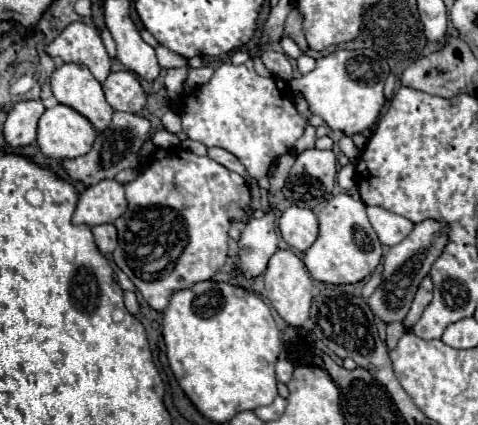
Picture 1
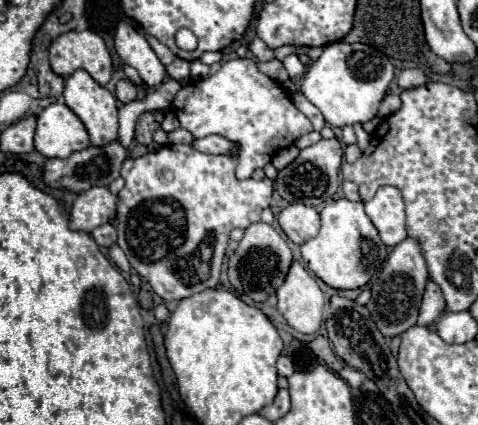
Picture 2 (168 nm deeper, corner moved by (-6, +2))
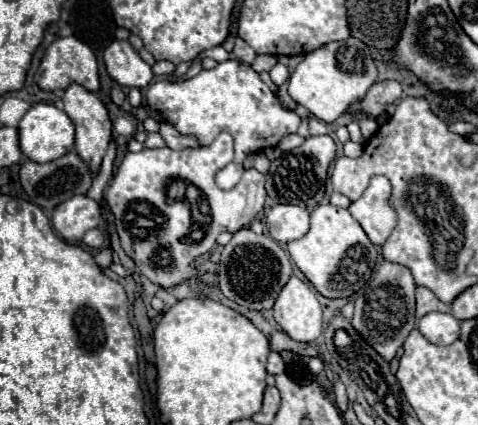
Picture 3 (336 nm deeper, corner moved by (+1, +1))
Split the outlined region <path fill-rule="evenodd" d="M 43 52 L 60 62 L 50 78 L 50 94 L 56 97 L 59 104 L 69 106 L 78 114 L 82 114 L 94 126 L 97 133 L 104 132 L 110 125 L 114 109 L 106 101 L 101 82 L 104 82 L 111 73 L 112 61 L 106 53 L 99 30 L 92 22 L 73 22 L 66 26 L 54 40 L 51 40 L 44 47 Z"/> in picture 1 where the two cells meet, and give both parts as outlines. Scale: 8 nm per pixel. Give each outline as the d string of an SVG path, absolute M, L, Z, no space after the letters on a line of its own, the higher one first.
M79 21L66 26L44 47L43 52L58 62L87 66L100 83L111 73L112 61L106 53L99 30L92 22Z
M58 63L51 81L51 93L59 104L82 114L97 133L110 125L114 109L106 101L101 83L94 79L87 66Z

